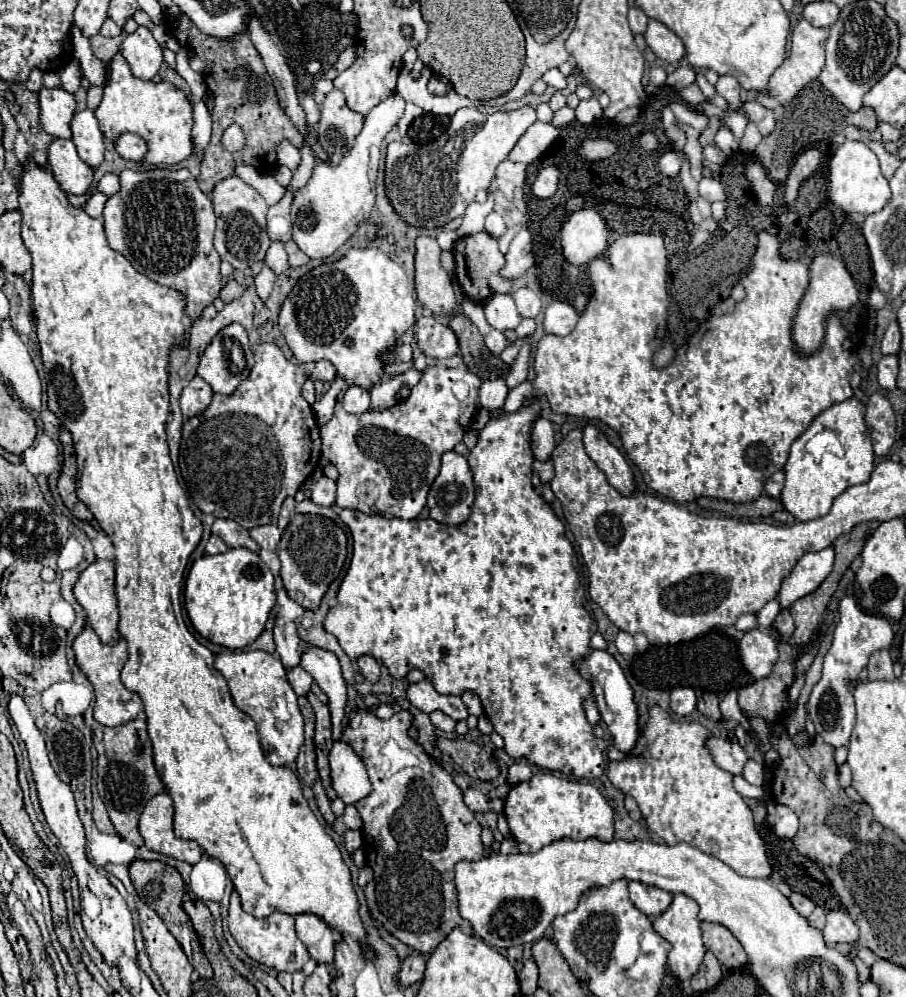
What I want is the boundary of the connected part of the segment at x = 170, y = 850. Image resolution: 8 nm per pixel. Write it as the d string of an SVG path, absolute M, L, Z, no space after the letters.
M166 792L150 798L140 816L140 834L148 850L172 856L176 860L196 864L202 858L202 850L192 840L180 840L172 832L172 798Z

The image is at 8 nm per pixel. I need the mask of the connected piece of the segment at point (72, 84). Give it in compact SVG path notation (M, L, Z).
M72 60L60 74L62 78L62 88L68 92L76 92L80 88L80 80L82 80L82 68L78 64L78 60Z

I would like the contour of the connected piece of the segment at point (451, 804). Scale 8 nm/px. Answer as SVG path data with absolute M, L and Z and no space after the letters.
M356 710L350 714L350 722L342 738L362 758L372 782L372 794L356 804L362 818L366 864L374 870L374 878L364 888L370 916L380 922L388 934L412 950L432 954L454 928L460 928L464 934L472 934L470 922L458 914L454 866L460 860L480 860L484 856L484 844L480 842L482 826L474 820L472 810L462 802L462 790L428 754L414 748L414 740L408 736L410 726L412 714L406 710L394 714L390 720L378 720L368 710Z

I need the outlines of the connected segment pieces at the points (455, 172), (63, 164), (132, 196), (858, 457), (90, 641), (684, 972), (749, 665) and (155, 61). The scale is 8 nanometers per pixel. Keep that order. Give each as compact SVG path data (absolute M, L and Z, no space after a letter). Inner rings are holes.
M528 104L512 112L494 114L484 114L476 108L460 108L438 140L424 146L392 142L386 156L386 194L392 206L412 226L436 228L462 216L476 192L490 186L496 166L534 122L536 112Z
M56 138L48 148L48 164L66 194L84 194L88 192L94 170L78 156L72 140Z
M124 170L120 174L120 192L110 196L104 208L104 226L108 244L124 254L140 274L146 274L162 286L176 288L186 294L188 314L196 320L206 306L214 302L222 288L220 256L212 246L216 216L210 198L198 188L196 178L188 170Z
M856 398L844 400L840 404L830 406L820 416L816 416L814 422L810 424L810 428L800 438L796 438L796 442L792 444L790 458L784 466L786 482L784 482L784 488L782 488L780 502L782 502L784 510L790 512L796 518L796 522L808 522L808 520L822 518L830 512L836 496L840 496L848 486L864 484L870 478L872 470L874 470L874 450L872 450L870 434L868 434L866 424L864 424L864 404L860 404ZM826 428L830 432L834 432L838 436L840 444L844 446L844 458L826 456L820 462L816 462L804 450L804 444L812 436L816 436L818 432L822 432Z
M86 626L76 636L72 650L76 656L78 668L82 670L82 674L86 674L86 678L92 682L92 686L96 690L96 706L94 706L94 720L96 722L100 722L102 726L120 726L120 724L126 724L126 722L138 718L144 712L140 696L126 690L124 684L120 682L120 670L128 658L124 638L120 638L114 646L108 646L108 644L100 642L100 638L96 636L96 632L90 626Z
M674 894L672 896L672 904L654 918L654 930L672 944L672 950L668 952L668 968L670 972L680 978L680 980L688 980L696 974L696 970L702 964L704 958L704 944L702 944L702 936L700 936L700 920L698 920L698 906L696 902L686 896L686 894Z
M754 628L740 640L740 656L746 672L752 678L764 678L772 672L772 666L778 660L776 640L770 636L770 632Z
M142 26L122 42L120 54L128 62L132 74L140 80L156 76L162 64L162 46L152 38L150 30Z

